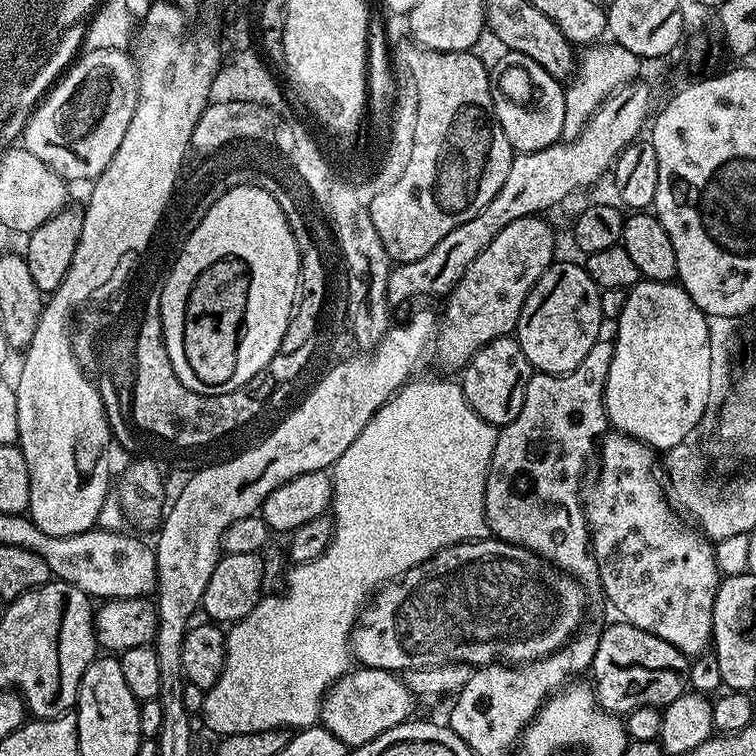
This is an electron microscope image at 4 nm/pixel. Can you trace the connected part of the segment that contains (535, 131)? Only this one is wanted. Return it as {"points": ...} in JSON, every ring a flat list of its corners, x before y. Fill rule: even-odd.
{"points":[[508,52,505,57,504,69,501,70,500,77,495,77,492,93,498,122,517,153,550,147,564,135,565,85,521,52]]}

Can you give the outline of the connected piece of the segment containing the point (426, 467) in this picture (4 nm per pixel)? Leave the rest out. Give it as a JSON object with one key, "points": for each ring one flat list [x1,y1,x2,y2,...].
{"points":[[417,379,415,382,409,382,396,393,392,399,386,401,383,406,376,411,376,416,370,418,370,422,366,422,366,426,362,430,362,434,358,434,358,438,354,438,354,442,350,442,350,447,346,450,346,454,342,454,342,458,338,458,334,467,330,472,330,479,332,482,332,502,330,505,330,516,334,523,330,528,330,539,328,547,324,549,324,554,318,558,314,558,310,562,305,564,295,565,291,570,292,573,288,576,288,585,285,586,284,592,280,592,277,596,265,595,262,599,256,603,254,610,246,618,236,621,235,624,231,625,226,632,226,647,228,653,224,659,224,669,222,674,218,678,218,682,212,688,207,689,206,695,202,701,202,717,208,723,208,728,212,732,217,732,217,737,223,738,226,736,237,736,238,734,258,734,259,732,275,732,277,730,303,730,311,728,321,719,322,716,322,701,325,696,328,695,333,684,339,683,340,679,348,675,350,669,353,667,352,663,347,659,347,644,345,644,344,632,348,630,348,624,351,624,353,616,355,616,357,604,360,604,360,600,363,599,363,594,368,591,368,588,372,588,374,584,379,584,380,580,384,580,384,577,392,576,393,573,402,575,404,569,408,568,409,565,417,565,418,562,427,563,428,560,432,559,432,556,438,554,439,551,446,547,450,547,452,544,461,544,464,541,478,541,485,539,489,535,490,529,488,527,488,515,484,512,484,488,488,485,488,468,492,465,492,455,494,454,496,440,498,432,493,425,489,424,488,421,483,420,477,412,468,404,468,399,464,397,463,387,459,383,451,384,448,380,420,380]]}

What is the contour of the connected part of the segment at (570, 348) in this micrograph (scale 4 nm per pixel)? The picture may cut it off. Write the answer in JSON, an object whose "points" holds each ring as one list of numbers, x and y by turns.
{"points":[[564,260,561,264,560,261,553,262,547,268,540,281,530,290,514,329,514,338,522,346,522,354,526,354,533,369,544,374,563,374,572,372,584,361,596,341,601,339,600,327,606,324,600,301,601,291,602,289,590,278,583,263,571,264,570,261]]}

